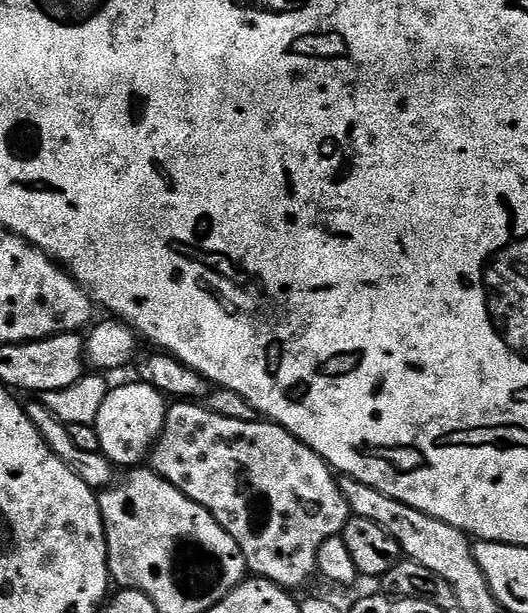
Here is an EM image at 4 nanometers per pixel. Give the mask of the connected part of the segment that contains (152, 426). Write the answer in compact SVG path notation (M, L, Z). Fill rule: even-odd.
M133 379L130 385L110 388L109 394L103 399L103 407L99 407L96 431L99 435L101 452L114 466L137 467L141 461L150 456L165 426L167 397L155 386L146 385L140 379Z

